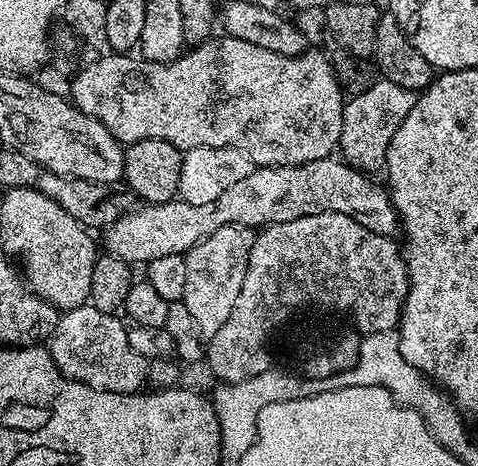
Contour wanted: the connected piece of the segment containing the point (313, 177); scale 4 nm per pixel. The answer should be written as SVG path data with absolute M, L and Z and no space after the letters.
M334 155L303 165L256 167L252 175L245 177L241 183L228 187L228 191L223 191L218 198L212 199L212 203L193 205L175 199L163 205L143 204L131 209L106 226L105 252L128 263L149 263L152 259L160 259L160 255L184 255L193 245L212 235L212 231L220 231L220 227L265 227L321 213L348 215L356 219L356 223L364 223L368 231L376 231L376 235L393 238L394 232L397 234L400 229L398 212L390 202L389 192L381 184L378 186L366 177L369 176L363 170L355 169L353 165Z

